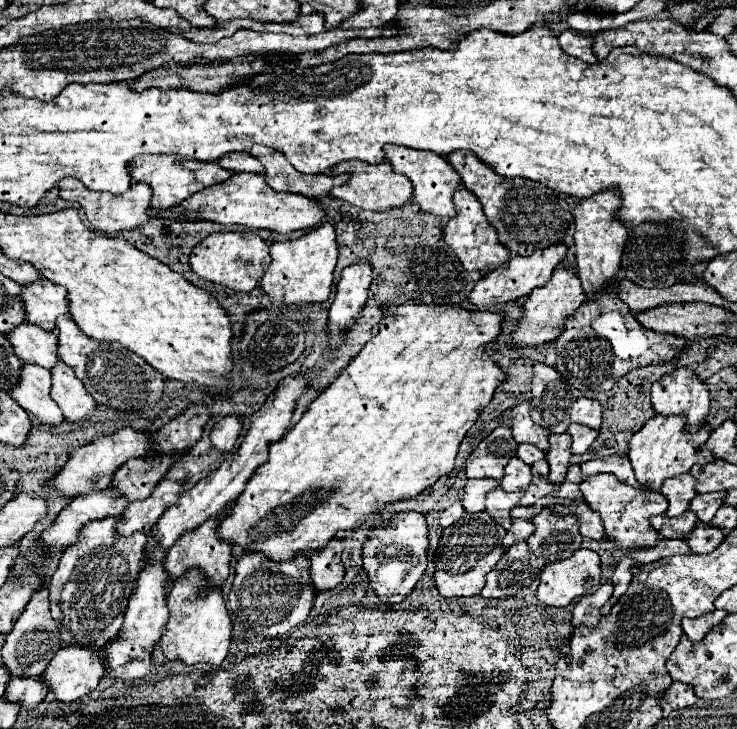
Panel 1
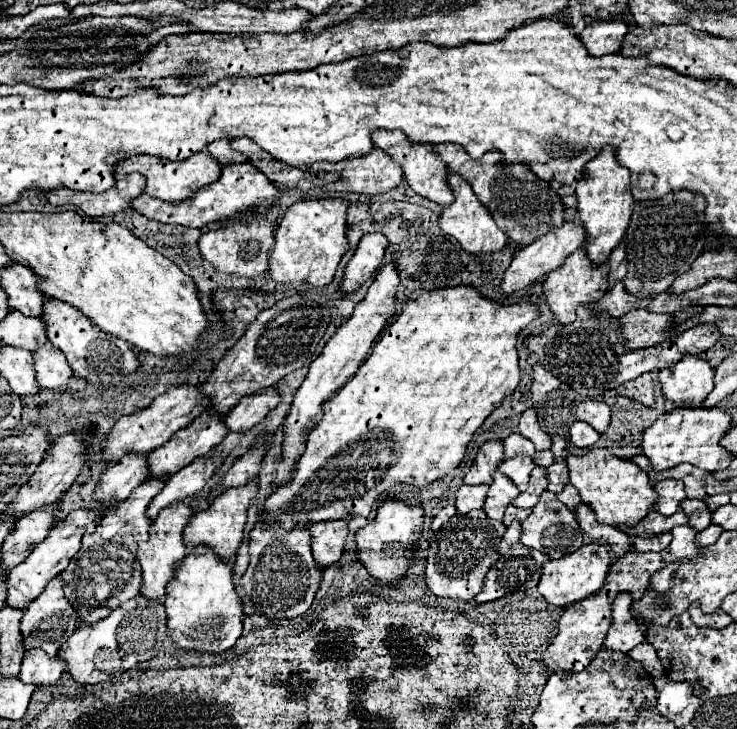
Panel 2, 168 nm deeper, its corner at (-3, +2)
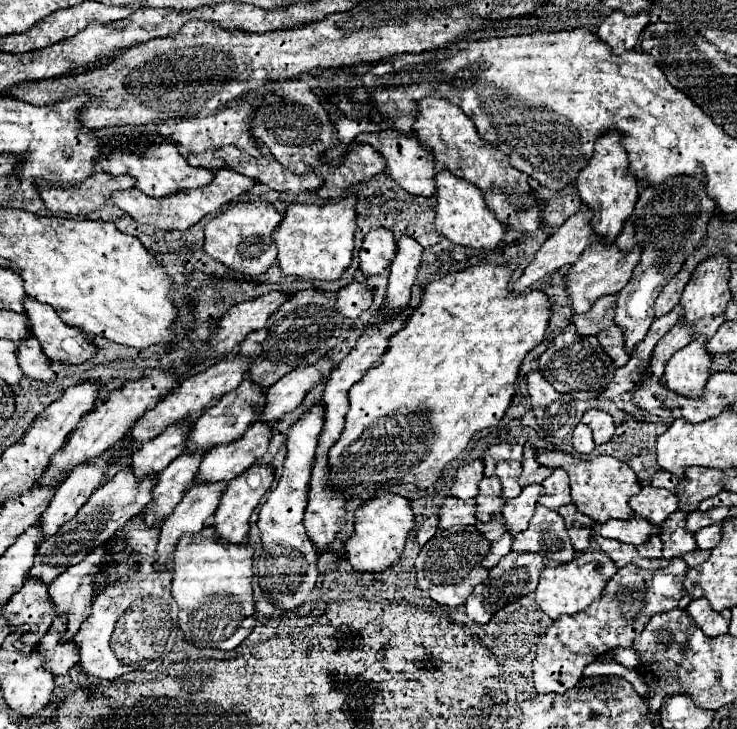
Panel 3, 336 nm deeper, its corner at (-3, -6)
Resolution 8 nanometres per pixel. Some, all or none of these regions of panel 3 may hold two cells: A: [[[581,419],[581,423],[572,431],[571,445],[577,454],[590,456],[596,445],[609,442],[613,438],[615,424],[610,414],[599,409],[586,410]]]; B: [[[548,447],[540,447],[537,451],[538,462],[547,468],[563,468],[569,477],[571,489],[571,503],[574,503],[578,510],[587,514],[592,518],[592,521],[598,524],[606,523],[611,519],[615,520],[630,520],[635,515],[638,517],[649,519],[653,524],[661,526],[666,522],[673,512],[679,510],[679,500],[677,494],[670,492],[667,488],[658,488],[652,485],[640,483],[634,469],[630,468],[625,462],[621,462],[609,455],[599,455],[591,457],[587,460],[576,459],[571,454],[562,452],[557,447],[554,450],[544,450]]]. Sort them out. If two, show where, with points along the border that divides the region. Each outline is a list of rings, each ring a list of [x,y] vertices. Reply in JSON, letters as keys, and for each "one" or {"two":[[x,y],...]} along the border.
{"A":{"two":[[581,423],[584,423],[589,428],[592,438],[597,444]]},"B":{"two":[[643,484],[641,490],[628,501],[629,507],[635,514]]}}

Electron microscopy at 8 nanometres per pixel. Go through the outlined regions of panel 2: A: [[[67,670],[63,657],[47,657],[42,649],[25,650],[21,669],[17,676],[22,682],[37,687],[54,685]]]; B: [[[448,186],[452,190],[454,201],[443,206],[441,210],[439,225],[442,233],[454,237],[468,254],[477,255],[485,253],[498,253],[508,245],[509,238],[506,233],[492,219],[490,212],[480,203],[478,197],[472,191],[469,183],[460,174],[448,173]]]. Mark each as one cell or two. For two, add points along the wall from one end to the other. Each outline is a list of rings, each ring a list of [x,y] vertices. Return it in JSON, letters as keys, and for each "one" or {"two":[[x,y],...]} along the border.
{"A":"one","B":"one"}

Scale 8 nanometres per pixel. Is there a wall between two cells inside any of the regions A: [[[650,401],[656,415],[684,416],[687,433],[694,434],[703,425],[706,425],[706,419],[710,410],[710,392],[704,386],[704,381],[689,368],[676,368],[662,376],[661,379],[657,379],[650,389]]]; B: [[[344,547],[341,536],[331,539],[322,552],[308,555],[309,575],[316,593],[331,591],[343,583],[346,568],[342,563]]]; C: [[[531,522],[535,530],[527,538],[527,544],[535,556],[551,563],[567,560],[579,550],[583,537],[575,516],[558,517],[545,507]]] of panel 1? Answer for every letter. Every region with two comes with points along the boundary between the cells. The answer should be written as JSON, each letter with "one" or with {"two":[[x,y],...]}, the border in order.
{"A":"one","B":"one","C":"one"}

